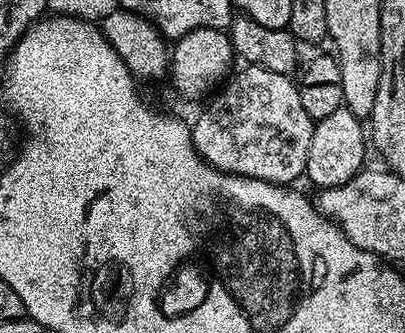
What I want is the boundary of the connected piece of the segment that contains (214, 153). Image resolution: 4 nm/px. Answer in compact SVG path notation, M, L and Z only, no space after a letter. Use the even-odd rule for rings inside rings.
M254 64L242 69L237 77L233 76L208 101L210 104L198 114L197 121L192 121L191 131L195 150L211 166L233 176L246 176L272 184L292 185L297 182L293 180L305 176L307 150L311 150L311 134L315 121L303 110L298 85L294 81L292 84L289 76L275 74L275 70L263 70Z

